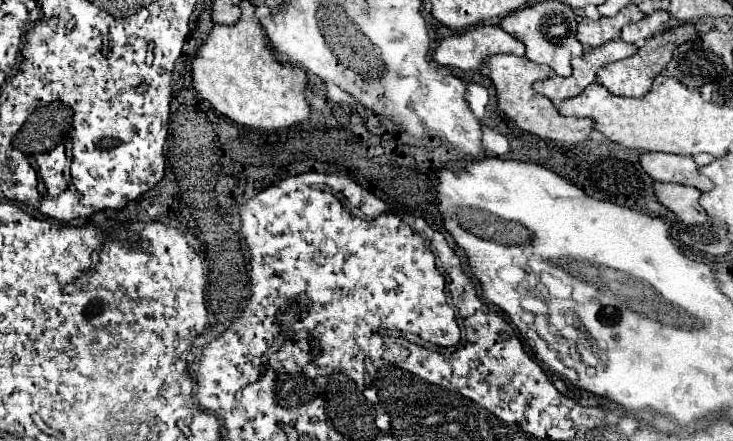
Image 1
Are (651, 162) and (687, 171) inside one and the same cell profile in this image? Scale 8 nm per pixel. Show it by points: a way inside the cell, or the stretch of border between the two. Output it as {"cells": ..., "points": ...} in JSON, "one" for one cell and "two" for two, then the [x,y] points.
{"cells":"one","points":[[669,163]]}

